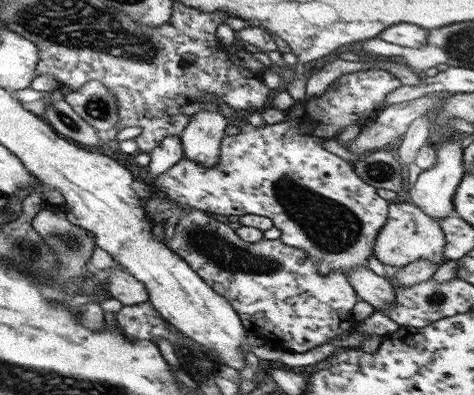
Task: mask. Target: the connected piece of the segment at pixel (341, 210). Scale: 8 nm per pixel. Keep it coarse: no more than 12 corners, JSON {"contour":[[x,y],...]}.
{"contour":[[342,74],[278,124],[243,121],[170,201],[272,221],[320,274],[366,266],[389,201],[322,148],[400,87]]}

